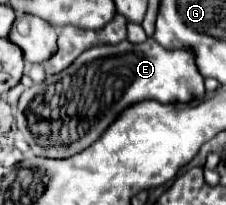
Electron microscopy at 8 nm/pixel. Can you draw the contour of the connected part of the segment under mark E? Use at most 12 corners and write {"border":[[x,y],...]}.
{"border":[[99,45],[25,89],[17,127],[67,159],[143,99],[205,95],[189,49]]}

